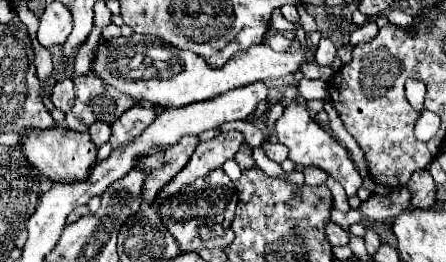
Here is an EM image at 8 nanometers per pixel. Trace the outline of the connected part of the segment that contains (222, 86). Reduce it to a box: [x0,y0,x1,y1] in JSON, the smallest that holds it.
[93,30,321,108]

